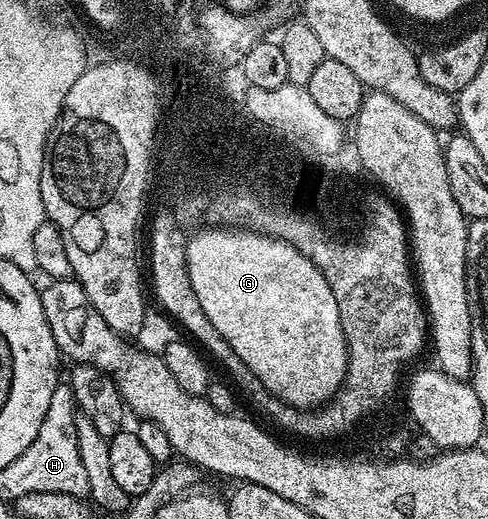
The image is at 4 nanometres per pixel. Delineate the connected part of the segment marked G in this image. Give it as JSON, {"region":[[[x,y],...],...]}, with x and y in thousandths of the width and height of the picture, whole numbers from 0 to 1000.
{"region":[[[418,439],[398,455],[389,466],[377,468],[379,478],[379,522],[387,526],[391,555],[400,555],[400,570],[408,570],[408,586],[432,617],[441,640],[473,663],[482,686],[490,686],[500,711],[523,717],[531,732],[541,740],[555,757],[572,771],[580,771],[588,782],[609,782],[617,790],[639,790],[656,786],[686,765],[693,751],[707,736],[707,719],[713,701],[713,667],[707,661],[703,632],[697,628],[695,592],[689,586],[686,568],[678,563],[678,553],[670,539],[645,509],[631,497],[617,491],[605,476],[592,474],[578,461],[561,459],[553,451],[520,447],[504,439]]]}

